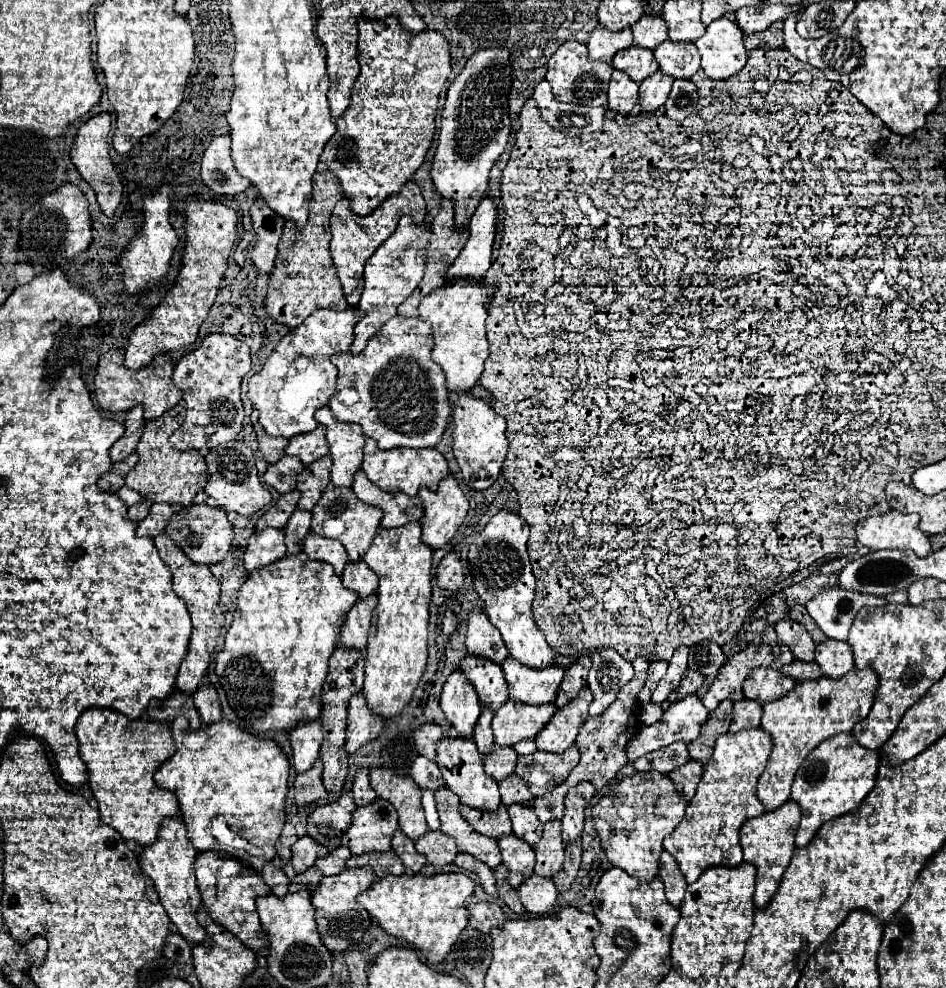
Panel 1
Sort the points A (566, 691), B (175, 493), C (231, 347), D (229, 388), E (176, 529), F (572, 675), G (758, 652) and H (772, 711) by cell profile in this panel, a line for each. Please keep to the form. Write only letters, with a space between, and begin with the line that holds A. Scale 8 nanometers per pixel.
A F
B
C D
E
G
H

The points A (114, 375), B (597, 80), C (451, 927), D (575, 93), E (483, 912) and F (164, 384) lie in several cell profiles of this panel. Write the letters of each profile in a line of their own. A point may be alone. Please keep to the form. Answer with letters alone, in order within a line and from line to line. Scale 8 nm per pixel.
A F
B D
C
E

